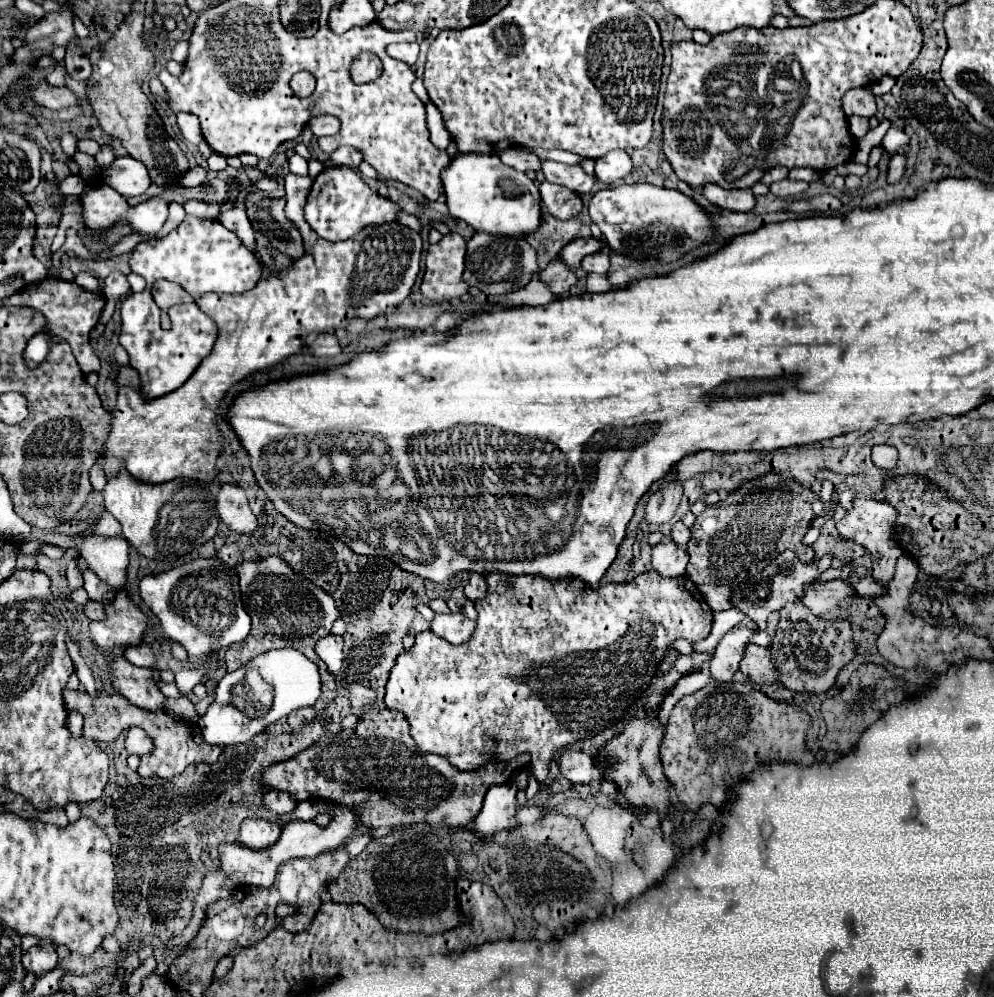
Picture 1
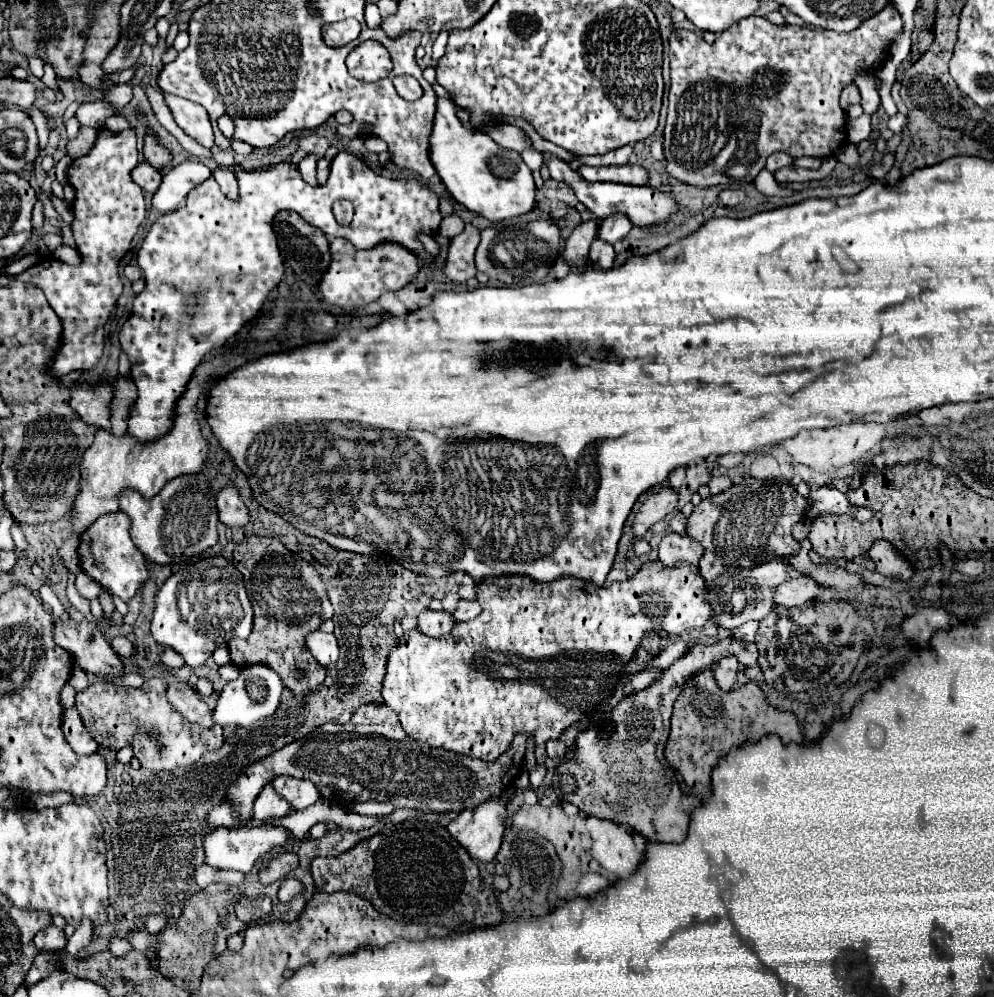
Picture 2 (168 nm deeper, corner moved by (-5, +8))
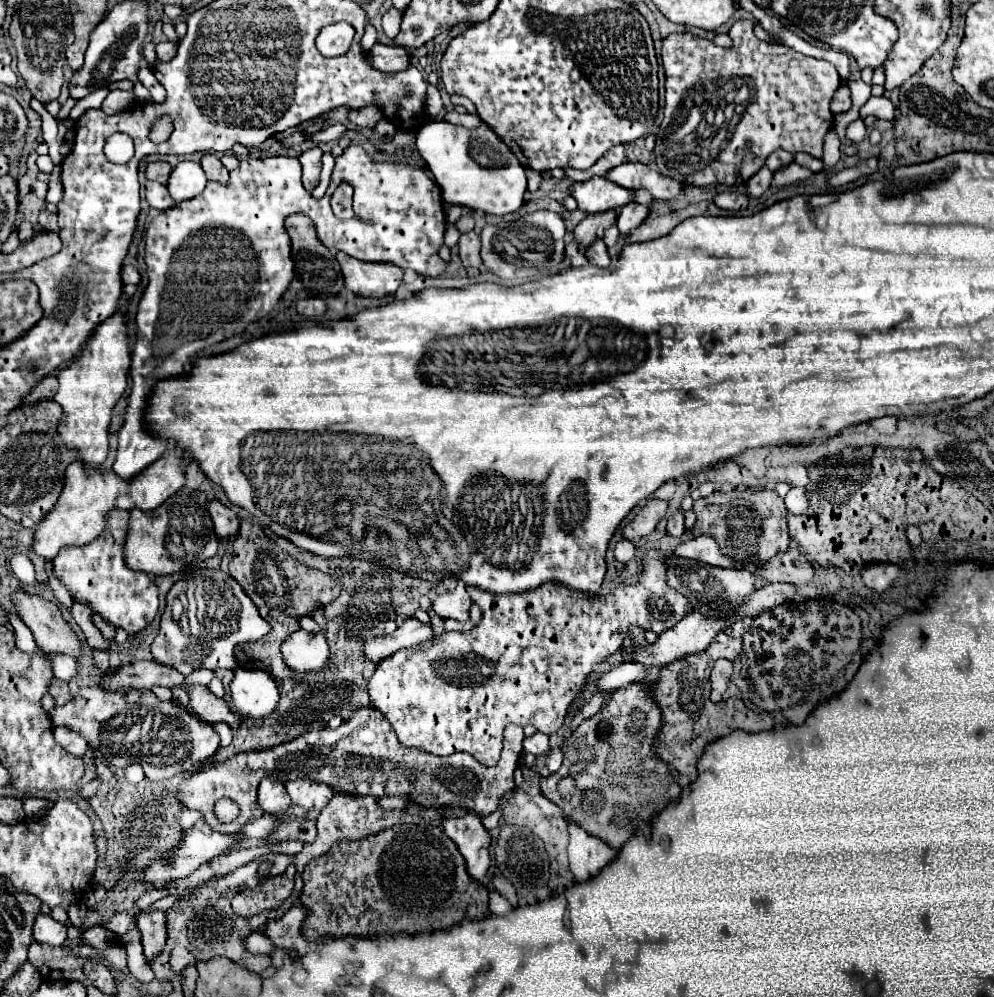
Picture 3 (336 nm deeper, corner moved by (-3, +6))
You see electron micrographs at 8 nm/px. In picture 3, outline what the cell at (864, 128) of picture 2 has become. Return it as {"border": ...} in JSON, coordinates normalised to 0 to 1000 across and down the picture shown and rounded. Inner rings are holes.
{"border":[[[864,118],[864,120],[856,122],[856,124],[852,126],[852,130],[850,130],[850,136],[852,136],[854,142],[864,144],[864,142],[868,140],[868,136],[870,136],[870,124],[868,124],[868,120]]]}

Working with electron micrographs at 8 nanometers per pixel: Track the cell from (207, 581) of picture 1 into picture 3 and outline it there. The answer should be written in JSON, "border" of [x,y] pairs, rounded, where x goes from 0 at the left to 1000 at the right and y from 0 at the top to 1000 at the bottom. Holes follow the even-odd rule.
{"border":[[[198,572],[194,578],[178,582],[170,592],[162,632],[152,646],[152,656],[156,664],[172,668],[184,678],[200,670],[236,672],[236,646],[261,642],[271,634],[273,626],[261,618],[240,584],[224,572]]]}

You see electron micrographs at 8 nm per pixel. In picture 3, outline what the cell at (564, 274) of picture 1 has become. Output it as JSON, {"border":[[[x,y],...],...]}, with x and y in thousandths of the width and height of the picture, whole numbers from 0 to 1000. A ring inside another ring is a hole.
{"border":[[[611,211],[611,213],[603,213],[603,215],[591,215],[580,229],[576,231],[580,245],[585,247],[593,247],[595,243],[607,239],[607,231],[615,229],[621,221],[621,211]]]}

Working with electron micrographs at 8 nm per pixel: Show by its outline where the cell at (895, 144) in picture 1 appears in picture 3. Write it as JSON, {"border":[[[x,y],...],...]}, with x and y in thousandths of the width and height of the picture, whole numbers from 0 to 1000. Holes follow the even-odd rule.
{"border":[[[876,96],[872,100],[872,104],[864,110],[865,118],[869,119],[872,116],[880,116],[880,118],[886,118],[886,120],[898,120],[900,118],[900,106],[894,98],[886,96],[886,98],[880,98]]]}

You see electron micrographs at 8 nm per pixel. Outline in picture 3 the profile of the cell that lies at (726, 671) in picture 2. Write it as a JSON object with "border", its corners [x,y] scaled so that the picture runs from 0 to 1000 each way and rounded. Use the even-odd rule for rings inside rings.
{"border":[[[721,662],[717,672],[715,672],[715,702],[723,704],[727,694],[731,692],[734,685],[735,674],[737,674],[737,666],[733,662]]]}

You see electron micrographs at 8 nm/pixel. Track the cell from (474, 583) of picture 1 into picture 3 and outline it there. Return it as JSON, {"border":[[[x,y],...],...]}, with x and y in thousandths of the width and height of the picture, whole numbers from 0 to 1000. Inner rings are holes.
{"border":[[[460,584],[460,590],[456,594],[448,594],[448,596],[442,596],[436,604],[436,614],[444,620],[456,620],[456,622],[462,622],[462,624],[468,624],[472,620],[472,608],[474,608],[474,600],[468,592],[468,586],[466,584]]]}

